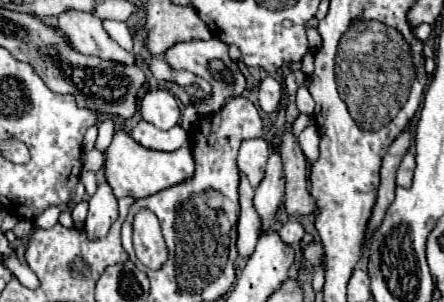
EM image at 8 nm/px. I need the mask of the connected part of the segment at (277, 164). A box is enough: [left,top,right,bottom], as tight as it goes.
[254,151,284,233]

